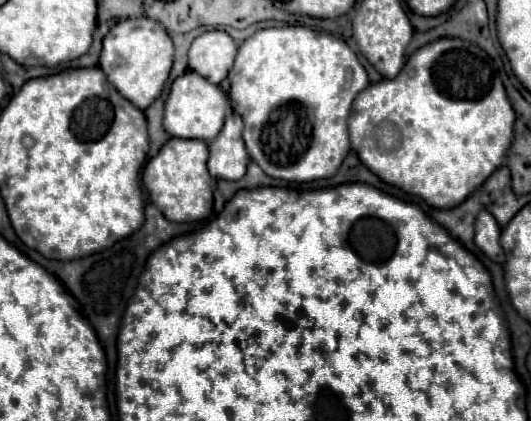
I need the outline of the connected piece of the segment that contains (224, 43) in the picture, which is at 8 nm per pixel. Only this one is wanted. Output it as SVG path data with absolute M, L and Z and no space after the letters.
M206 31L194 39L188 53L188 65L210 83L226 79L236 57L238 43L226 31Z

